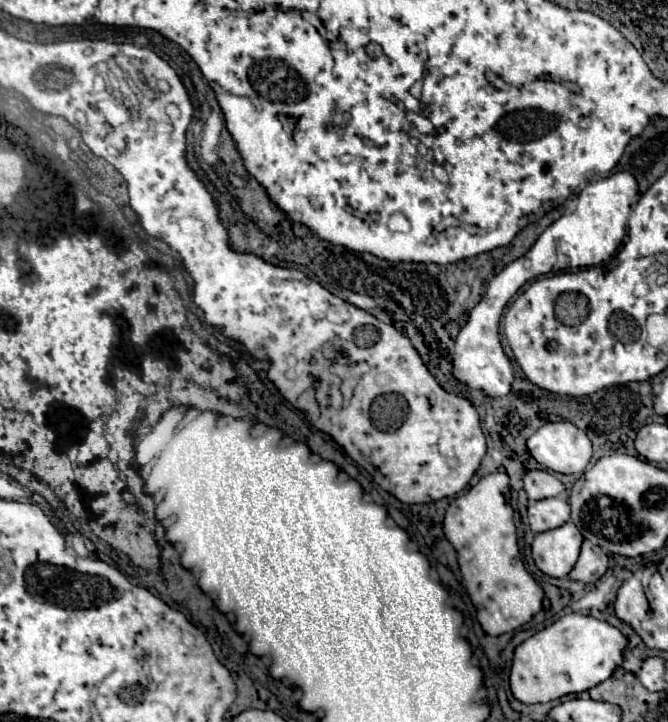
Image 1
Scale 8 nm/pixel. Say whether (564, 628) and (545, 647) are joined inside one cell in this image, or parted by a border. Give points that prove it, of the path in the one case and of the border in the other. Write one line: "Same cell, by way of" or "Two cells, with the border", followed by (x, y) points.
Same cell, by way of (551, 635)

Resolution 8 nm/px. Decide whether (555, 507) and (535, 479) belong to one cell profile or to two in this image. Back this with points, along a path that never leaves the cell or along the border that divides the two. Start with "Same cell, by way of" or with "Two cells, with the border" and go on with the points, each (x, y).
Two cells, with the border (530, 502), (545, 500), (546, 498), (553, 498), (559, 495), (564, 495)

